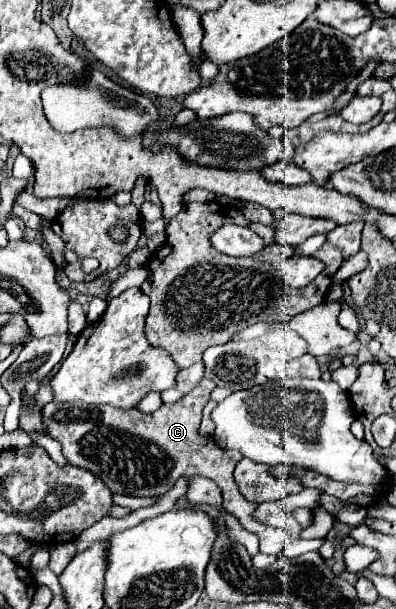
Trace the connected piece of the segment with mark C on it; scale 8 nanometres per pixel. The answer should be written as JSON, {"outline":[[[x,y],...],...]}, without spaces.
{"outline":[[[203,378],[193,392],[189,392],[187,396],[177,400],[175,404],[163,404],[153,414],[143,414],[135,408],[133,410],[121,410],[121,408],[111,408],[111,406],[89,406],[83,402],[71,402],[71,404],[53,404],[51,402],[51,404],[43,406],[43,410],[41,410],[43,426],[45,426],[47,434],[61,444],[63,456],[71,466],[79,466],[79,468],[93,472],[95,476],[99,476],[107,484],[107,488],[113,494],[161,496],[175,486],[177,478],[199,474],[199,476],[211,478],[221,488],[223,500],[225,500],[225,506],[223,506],[225,510],[229,510],[235,516],[239,516],[239,512],[245,512],[251,516],[253,510],[257,508],[257,504],[243,500],[243,496],[237,488],[237,482],[233,478],[233,470],[235,470],[237,462],[243,458],[241,452],[221,450],[211,436],[199,434],[201,410],[209,402],[209,394],[213,388],[215,388],[215,384],[209,378]]]}

